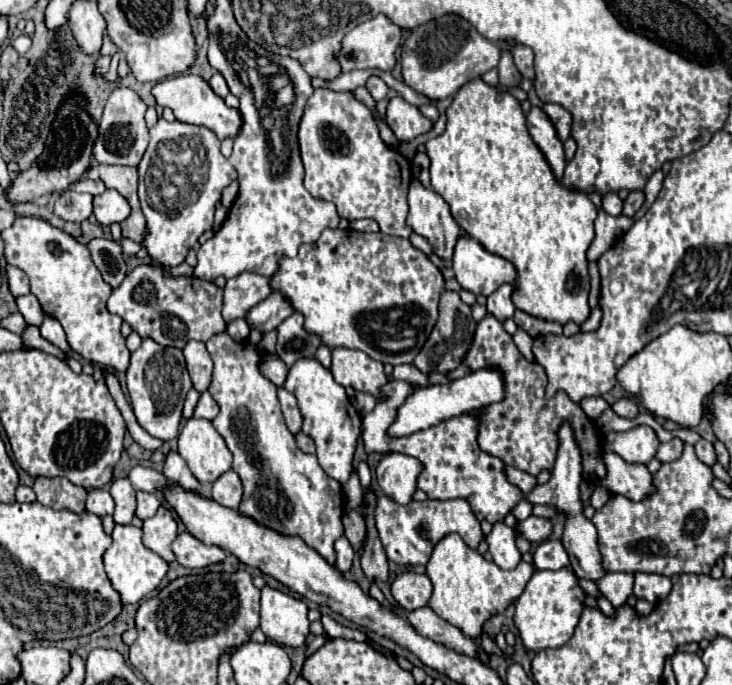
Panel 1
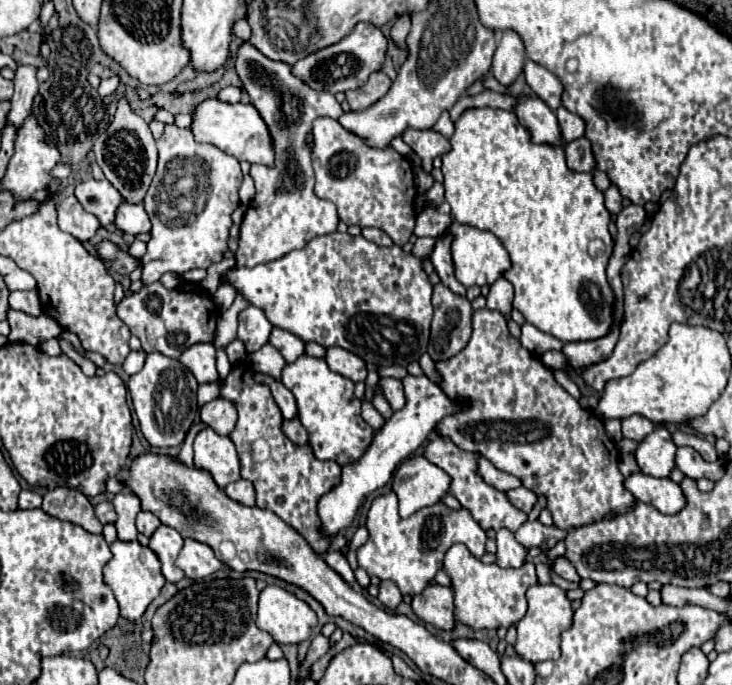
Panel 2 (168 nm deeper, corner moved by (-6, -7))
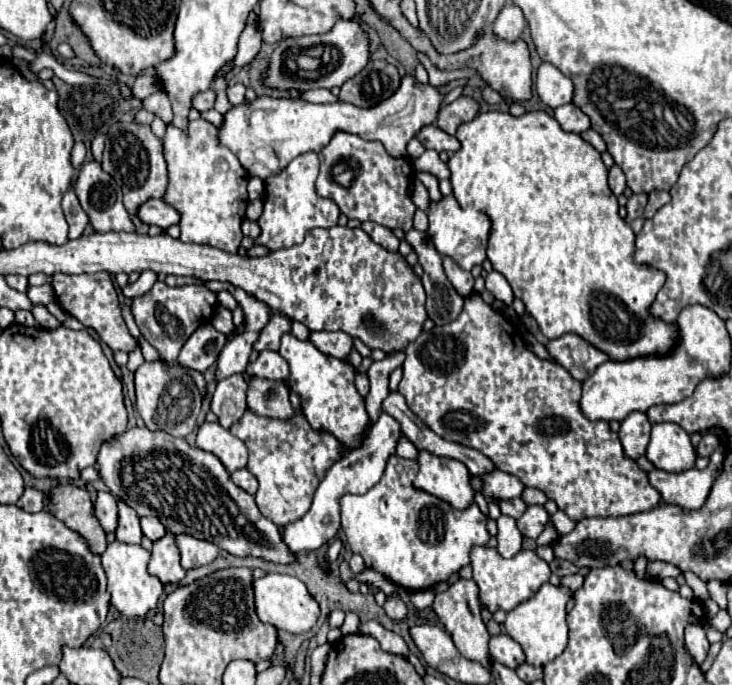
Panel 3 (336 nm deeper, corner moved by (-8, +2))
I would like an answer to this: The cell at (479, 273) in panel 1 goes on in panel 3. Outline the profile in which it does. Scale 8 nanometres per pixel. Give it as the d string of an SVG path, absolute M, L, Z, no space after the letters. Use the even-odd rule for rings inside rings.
M443 196L443 200L431 202L427 216L429 216L429 230L427 232L431 234L433 246L437 248L439 254L451 256L463 270L471 270L473 266L481 266L487 260L485 250L487 250L489 234L491 234L491 220L487 214L483 214L475 208L463 210L453 196Z

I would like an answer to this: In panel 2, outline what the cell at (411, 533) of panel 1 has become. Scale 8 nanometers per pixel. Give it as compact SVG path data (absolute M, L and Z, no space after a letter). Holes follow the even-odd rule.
M393 491L373 499L367 511L365 527L369 531L369 537L357 549L359 567L363 567L369 575L393 581L403 595L419 595L427 585L433 583L451 545L463 543L479 559L485 553L487 541L485 531L467 509L453 511L447 505L439 503L415 511L407 519L401 519L397 513L397 497Z

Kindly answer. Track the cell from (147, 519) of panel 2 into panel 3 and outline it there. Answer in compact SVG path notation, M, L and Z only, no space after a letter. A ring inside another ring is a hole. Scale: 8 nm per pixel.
M157 516L141 518L141 530L149 540L159 540L165 534L165 526L157 520Z

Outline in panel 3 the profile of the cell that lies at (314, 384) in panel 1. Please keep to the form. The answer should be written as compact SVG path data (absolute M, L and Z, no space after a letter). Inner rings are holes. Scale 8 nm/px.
M293 334L281 338L279 354L289 364L289 388L301 398L301 412L317 432L333 434L347 448L355 448L369 428L365 400L355 388L355 368L349 362L337 360L319 352L311 342L301 342Z

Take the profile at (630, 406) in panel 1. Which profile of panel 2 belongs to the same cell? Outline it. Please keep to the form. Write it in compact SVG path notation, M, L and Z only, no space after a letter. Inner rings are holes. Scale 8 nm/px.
M631 415L629 419L623 419L623 437L633 441L643 441L655 429L657 425L653 421L647 421L641 415Z

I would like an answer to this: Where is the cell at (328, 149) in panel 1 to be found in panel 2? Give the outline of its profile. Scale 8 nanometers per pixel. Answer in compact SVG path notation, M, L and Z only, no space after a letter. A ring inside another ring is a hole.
M319 117L313 125L313 169L315 169L315 195L337 205L339 219L347 225L377 227L385 231L395 245L405 245L415 229L415 197L411 163L393 151L373 149L357 135L343 129L331 117Z

